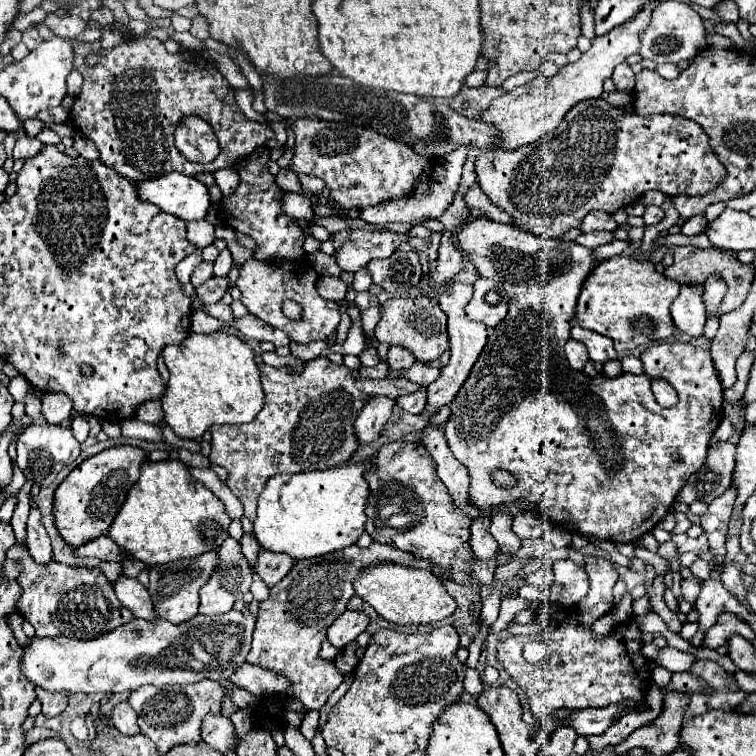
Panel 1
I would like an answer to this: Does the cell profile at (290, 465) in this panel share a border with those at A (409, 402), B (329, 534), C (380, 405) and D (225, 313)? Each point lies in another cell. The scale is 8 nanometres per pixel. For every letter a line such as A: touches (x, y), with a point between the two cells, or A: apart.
A: touches (408, 393)
B: touches (292, 473)
C: touches (361, 409)
D: apart

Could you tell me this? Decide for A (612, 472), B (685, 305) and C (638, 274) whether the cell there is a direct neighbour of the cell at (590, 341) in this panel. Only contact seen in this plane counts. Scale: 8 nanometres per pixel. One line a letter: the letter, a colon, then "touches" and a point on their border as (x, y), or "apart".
A: touches (570, 328)
B: apart
C: touches (598, 333)

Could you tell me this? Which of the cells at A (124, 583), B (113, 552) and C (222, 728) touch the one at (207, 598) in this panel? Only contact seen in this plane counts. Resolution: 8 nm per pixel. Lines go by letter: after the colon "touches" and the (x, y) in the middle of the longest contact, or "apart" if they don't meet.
A: apart
B: apart
C: apart

